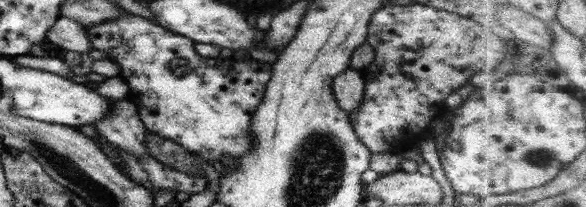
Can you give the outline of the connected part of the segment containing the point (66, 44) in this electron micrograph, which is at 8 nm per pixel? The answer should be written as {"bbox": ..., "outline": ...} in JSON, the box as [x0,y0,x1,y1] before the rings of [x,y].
{"bbox":[46,17,93,54],"outline":[[[60,17],[47,31],[46,40],[57,44],[61,50],[73,50],[81,54],[89,54],[93,49],[88,30],[71,18]]]}

